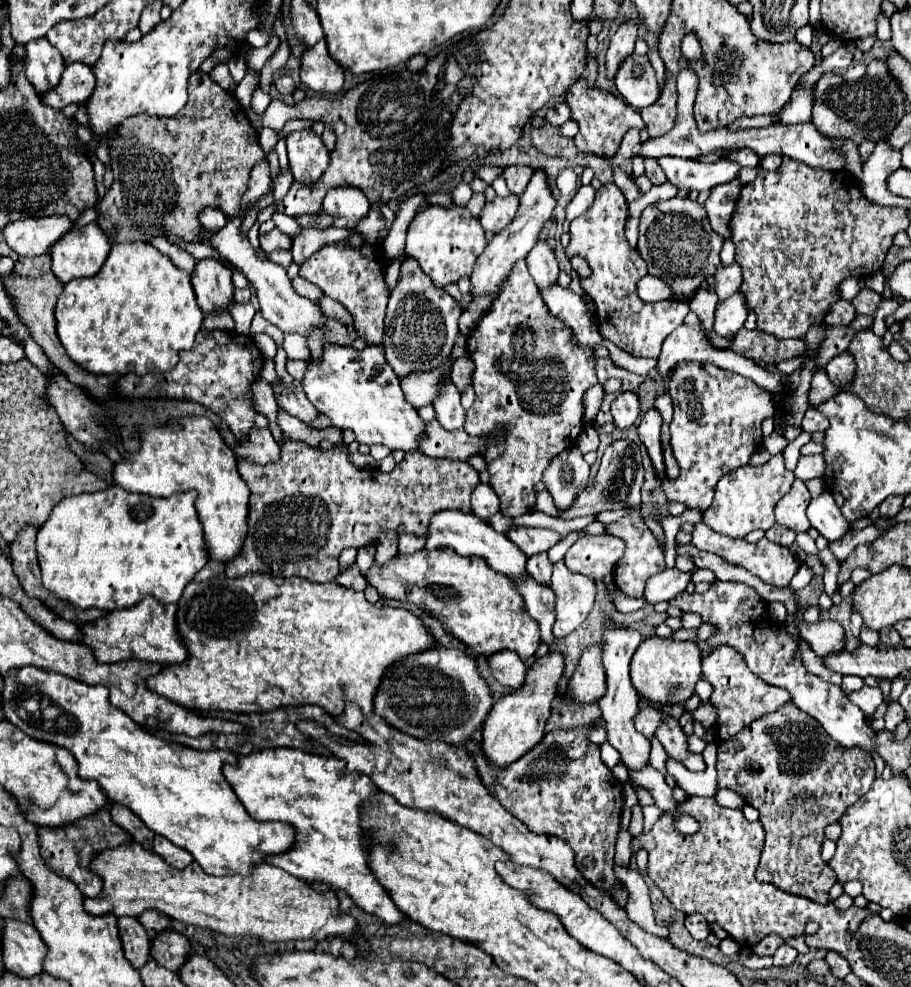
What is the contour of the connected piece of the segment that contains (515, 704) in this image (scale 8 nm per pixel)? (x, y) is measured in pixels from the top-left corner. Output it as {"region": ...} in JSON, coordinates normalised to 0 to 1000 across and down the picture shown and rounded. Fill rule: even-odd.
{"region":[[[611,660],[587,668],[581,674],[581,688],[576,688],[576,696],[570,696],[568,700],[552,704],[539,716],[537,728],[532,730],[528,757],[541,775],[552,777],[568,771],[576,761],[581,761],[581,757],[589,755],[596,749],[596,739],[603,728],[614,688],[618,686],[618,678],[620,678],[620,666]]]}

